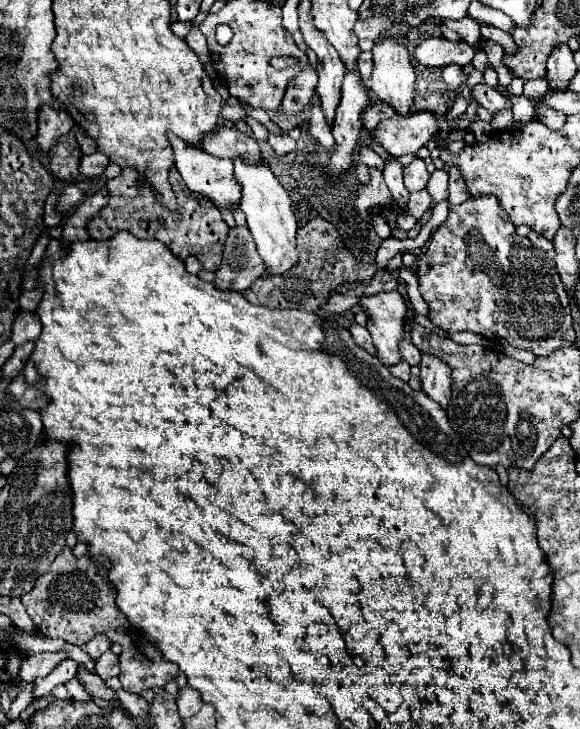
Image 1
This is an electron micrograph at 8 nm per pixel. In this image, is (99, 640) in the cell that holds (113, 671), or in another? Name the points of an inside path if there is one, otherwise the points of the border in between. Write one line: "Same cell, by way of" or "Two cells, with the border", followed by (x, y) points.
Two cells, with the border (96, 661), (97, 659), (99, 659), (99, 657), (101, 657), (101, 655), (103, 655), (103, 653), (106, 653), (108, 650), (111, 650)

